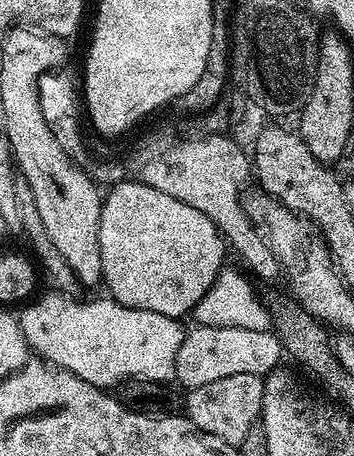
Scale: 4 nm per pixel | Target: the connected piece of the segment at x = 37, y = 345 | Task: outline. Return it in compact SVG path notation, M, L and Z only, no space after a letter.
M51 292L44 294L42 298L39 296L31 300L25 306L27 309L17 314L27 346L31 350L46 349L44 357L49 364L60 369L67 369L69 373L75 373L80 379L95 385L97 389L107 391L113 390L113 385L118 385L129 377L161 383L174 381L176 351L180 351L180 343L184 343L187 335L187 330L182 329L183 322L179 318L124 307L119 301L113 299L80 301L81 299L67 296L63 292Z

